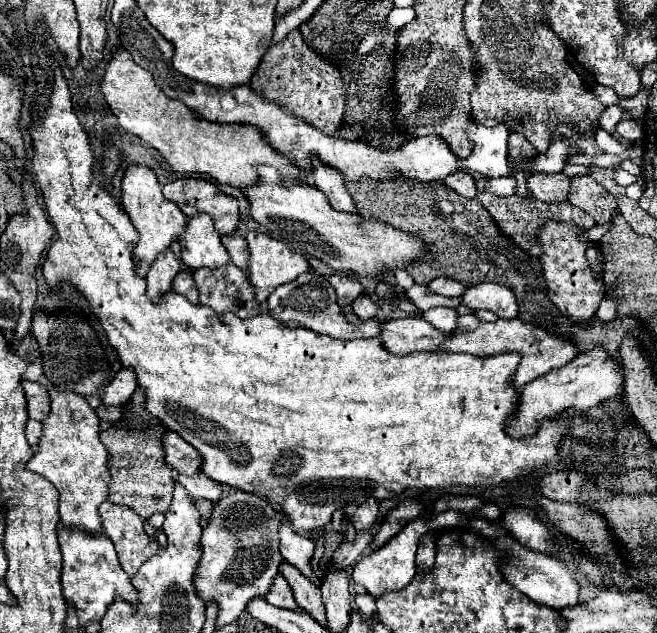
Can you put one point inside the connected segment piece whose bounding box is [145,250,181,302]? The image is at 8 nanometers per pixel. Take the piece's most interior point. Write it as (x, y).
(159, 279)

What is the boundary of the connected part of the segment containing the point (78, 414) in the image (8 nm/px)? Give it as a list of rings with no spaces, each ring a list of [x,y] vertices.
[[[49,388],[51,414],[43,422],[39,452],[27,462],[27,470],[41,474],[59,490],[61,524],[81,528],[85,534],[101,534],[99,506],[109,498],[109,452],[99,440],[99,418],[85,398],[59,388]]]

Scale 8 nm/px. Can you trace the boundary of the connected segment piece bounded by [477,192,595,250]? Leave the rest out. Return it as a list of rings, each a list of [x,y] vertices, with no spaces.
[[[479,192],[477,198],[481,200],[481,204],[487,208],[487,212],[495,218],[497,226],[507,234],[511,236],[523,250],[531,248],[535,242],[537,242],[537,234],[539,234],[539,228],[547,222],[547,220],[555,220],[555,222],[569,222],[573,226],[579,226],[579,228],[593,228],[595,226],[595,220],[591,220],[591,216],[587,216],[581,208],[569,204],[569,202],[553,202],[553,204],[547,204],[547,202],[541,202],[533,196],[495,196],[491,192]]]

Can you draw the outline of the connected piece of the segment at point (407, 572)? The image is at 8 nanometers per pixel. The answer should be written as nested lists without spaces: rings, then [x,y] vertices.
[[[447,510],[437,514],[435,517],[426,518],[415,518],[411,520],[397,536],[391,538],[389,544],[385,544],[383,548],[363,556],[355,566],[353,566],[353,582],[355,584],[361,584],[365,586],[365,590],[371,594],[371,596],[381,596],[385,592],[391,592],[391,590],[399,590],[399,588],[405,588],[415,572],[417,572],[417,566],[415,566],[415,554],[417,554],[417,546],[419,546],[419,538],[427,532],[427,530],[440,530],[445,531],[451,526],[459,526],[459,524],[465,524],[467,520],[471,520],[473,516],[467,516],[467,514],[461,514],[457,510]]]

